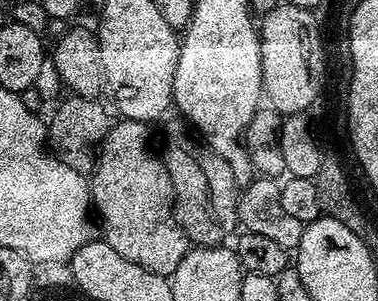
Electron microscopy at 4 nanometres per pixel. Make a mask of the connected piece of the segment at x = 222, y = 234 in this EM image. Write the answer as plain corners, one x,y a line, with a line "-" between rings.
172,131
162,147
162,158
170,173
172,205
176,209
176,220
189,244
198,247
219,247
233,238
232,230
237,230
236,201
238,188
230,165
208,148
195,134

